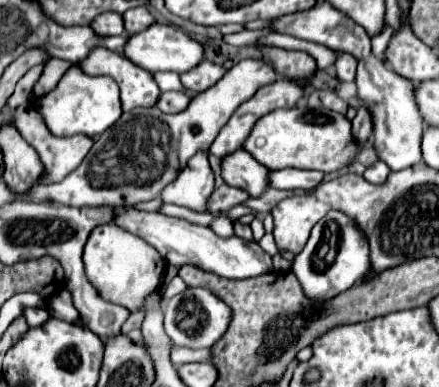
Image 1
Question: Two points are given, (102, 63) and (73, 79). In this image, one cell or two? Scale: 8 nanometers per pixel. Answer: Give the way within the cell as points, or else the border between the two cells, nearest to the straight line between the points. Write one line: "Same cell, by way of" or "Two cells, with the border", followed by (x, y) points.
Two cells, with the border (78, 64), (83, 73), (92, 76), (109, 76), (115, 80), (115, 83), (117, 83), (120, 89), (120, 102), (122, 103), (122, 112)

